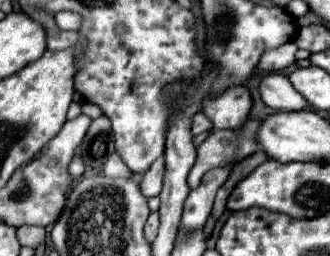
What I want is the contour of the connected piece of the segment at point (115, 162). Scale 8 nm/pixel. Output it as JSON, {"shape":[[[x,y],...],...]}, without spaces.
{"shape":[[[116,152],[110,153],[103,165],[103,173],[107,177],[128,177],[130,170]]]}

